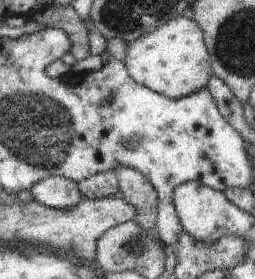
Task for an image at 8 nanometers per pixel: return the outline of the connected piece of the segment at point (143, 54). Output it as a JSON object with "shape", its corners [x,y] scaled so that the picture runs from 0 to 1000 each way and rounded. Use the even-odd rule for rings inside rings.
{"shape":[[[702,57],[663,86],[616,100],[584,129],[506,151],[494,168],[486,226],[522,287],[678,358],[788,330],[820,308],[820,287],[835,280],[839,258],[824,186],[800,147],[800,108],[780,100],[765,68]]]}

